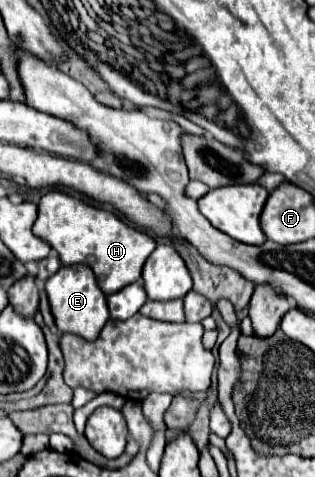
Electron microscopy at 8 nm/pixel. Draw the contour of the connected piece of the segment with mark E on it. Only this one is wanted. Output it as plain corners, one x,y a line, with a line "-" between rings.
63,265
53,277
47,279
45,289
51,303
51,311
55,315
57,329
61,333
75,333
89,341
93,341
99,335
101,327
109,319
109,309
105,293
99,289
89,265

